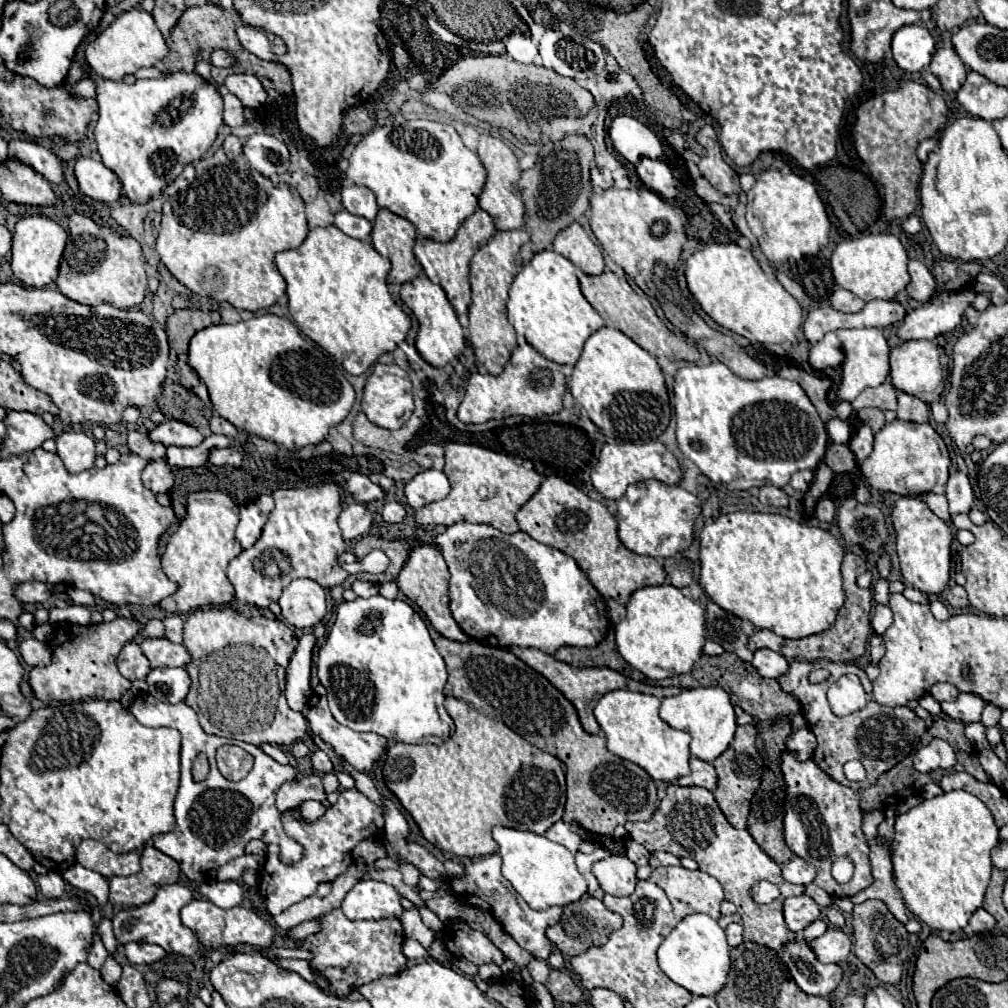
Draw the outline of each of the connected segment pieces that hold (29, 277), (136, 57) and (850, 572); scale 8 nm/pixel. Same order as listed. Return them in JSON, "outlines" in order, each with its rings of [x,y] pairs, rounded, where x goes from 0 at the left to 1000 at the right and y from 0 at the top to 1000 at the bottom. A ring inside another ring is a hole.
{"outlines":[[[[26,214],[18,218],[12,232],[12,258],[10,258],[14,274],[22,282],[34,284],[34,286],[52,282],[58,274],[58,262],[60,262],[65,238],[67,238],[65,228],[44,214]]],[[[131,8],[115,16],[115,20],[85,46],[85,62],[91,71],[105,79],[121,79],[125,73],[135,73],[143,65],[155,65],[167,54],[167,46],[153,24],[153,18],[141,10]]],[[[839,548],[837,550],[837,558],[835,558],[835,575],[837,575],[837,601],[833,603],[833,609],[829,613],[829,617],[825,619],[825,625],[817,625],[817,629],[806,629],[802,633],[792,633],[792,635],[782,635],[776,631],[770,631],[764,625],[750,625],[744,631],[744,645],[750,647],[754,643],[764,643],[768,647],[774,647],[780,655],[825,655],[825,657],[845,657],[849,653],[853,653],[859,645],[859,635],[863,629],[863,597],[865,597],[865,587],[857,585],[849,579],[851,569],[859,567],[859,558],[847,550],[847,548]]]]}

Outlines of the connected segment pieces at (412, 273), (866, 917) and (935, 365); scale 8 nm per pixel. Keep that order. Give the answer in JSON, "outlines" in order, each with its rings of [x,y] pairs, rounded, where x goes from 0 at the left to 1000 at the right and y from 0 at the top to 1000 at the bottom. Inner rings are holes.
{"outlines":[[[[387,208],[375,210],[369,226],[369,241],[376,252],[387,258],[385,281],[401,282],[419,272],[419,264],[409,252],[411,238],[413,226],[405,218]]],[[[859,893],[845,903],[845,935],[847,946],[869,966],[875,976],[891,976],[895,956],[901,948],[901,925],[875,893]]],[[[927,337],[897,339],[883,347],[883,375],[891,387],[911,393],[919,401],[931,399],[937,389],[938,375],[940,375],[940,353],[938,353],[937,345],[931,343],[931,339],[927,339]]]]}

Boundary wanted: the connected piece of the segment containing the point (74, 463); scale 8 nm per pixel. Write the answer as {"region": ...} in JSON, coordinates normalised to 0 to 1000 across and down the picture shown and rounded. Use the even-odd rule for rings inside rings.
{"region":[[[63,429],[56,435],[58,452],[69,470],[79,470],[93,462],[93,435],[83,429]]]}

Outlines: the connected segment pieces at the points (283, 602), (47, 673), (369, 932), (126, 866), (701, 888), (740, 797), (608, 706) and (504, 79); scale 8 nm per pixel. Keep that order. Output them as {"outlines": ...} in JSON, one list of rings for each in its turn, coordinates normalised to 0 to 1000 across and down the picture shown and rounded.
{"outlines":[[[[298,573],[282,583],[276,599],[280,603],[280,613],[286,619],[298,625],[308,625],[323,609],[323,587],[312,575]]],[[[115,613],[111,617],[99,617],[89,621],[71,621],[69,617],[54,621],[48,635],[52,657],[48,661],[34,661],[28,669],[28,679],[34,690],[42,696],[81,692],[119,694],[123,687],[129,685],[131,677],[117,667],[115,653],[123,639],[135,633],[137,625],[137,617],[129,613]]],[[[337,901],[315,909],[317,923],[304,929],[296,940],[308,942],[310,952],[306,952],[310,964],[325,974],[325,984],[343,990],[349,980],[365,976],[377,968],[389,968],[403,958],[403,948],[399,944],[401,921],[395,911],[379,911],[373,915],[349,915],[341,909]]],[[[83,833],[75,843],[75,853],[83,861],[93,863],[103,871],[131,869],[139,863],[139,849],[135,845],[115,847],[97,833]]],[[[653,859],[653,861],[647,861],[647,867],[643,873],[653,877],[663,887],[673,913],[677,913],[683,907],[690,907],[690,905],[702,907],[708,913],[714,911],[714,895],[718,891],[718,885],[716,885],[714,875],[706,871],[704,867],[698,867],[694,863],[681,863],[677,859]]],[[[740,718],[740,720],[732,720],[728,734],[724,736],[722,744],[718,748],[714,748],[708,754],[708,762],[712,768],[712,780],[708,784],[708,792],[714,800],[714,804],[718,806],[720,813],[728,819],[728,821],[740,821],[740,813],[742,813],[742,806],[744,806],[744,794],[748,790],[748,784],[754,780],[754,772],[756,772],[756,750],[750,742],[750,720],[748,718]]],[[[607,685],[593,694],[589,710],[601,728],[601,740],[607,748],[641,762],[649,774],[667,776],[677,770],[677,762],[683,762],[685,728],[673,726],[657,716],[653,702],[655,694],[651,690],[625,685]]],[[[484,54],[484,56],[459,57],[458,60],[454,60],[446,69],[442,69],[442,71],[435,77],[435,85],[437,85],[437,91],[444,93],[446,99],[448,99],[460,113],[464,113],[464,115],[468,115],[468,117],[474,119],[474,125],[472,125],[472,123],[466,123],[466,125],[470,125],[470,127],[476,131],[476,135],[478,135],[478,133],[486,133],[486,135],[490,135],[490,137],[496,137],[496,139],[510,151],[510,155],[514,157],[514,165],[516,165],[518,171],[520,171],[520,169],[526,169],[534,159],[536,146],[534,144],[525,143],[536,141],[538,123],[540,123],[540,121],[544,121],[546,117],[552,117],[552,115],[575,117],[575,113],[581,115],[581,113],[589,107],[589,97],[587,97],[587,93],[585,93],[583,89],[579,89],[577,85],[573,85],[567,77],[556,75],[556,73],[552,73],[550,69],[544,69],[544,67],[538,67],[538,65],[516,63],[516,62],[508,60],[508,58],[502,56],[502,54],[494,54],[494,56],[492,56],[492,54]]]]}

